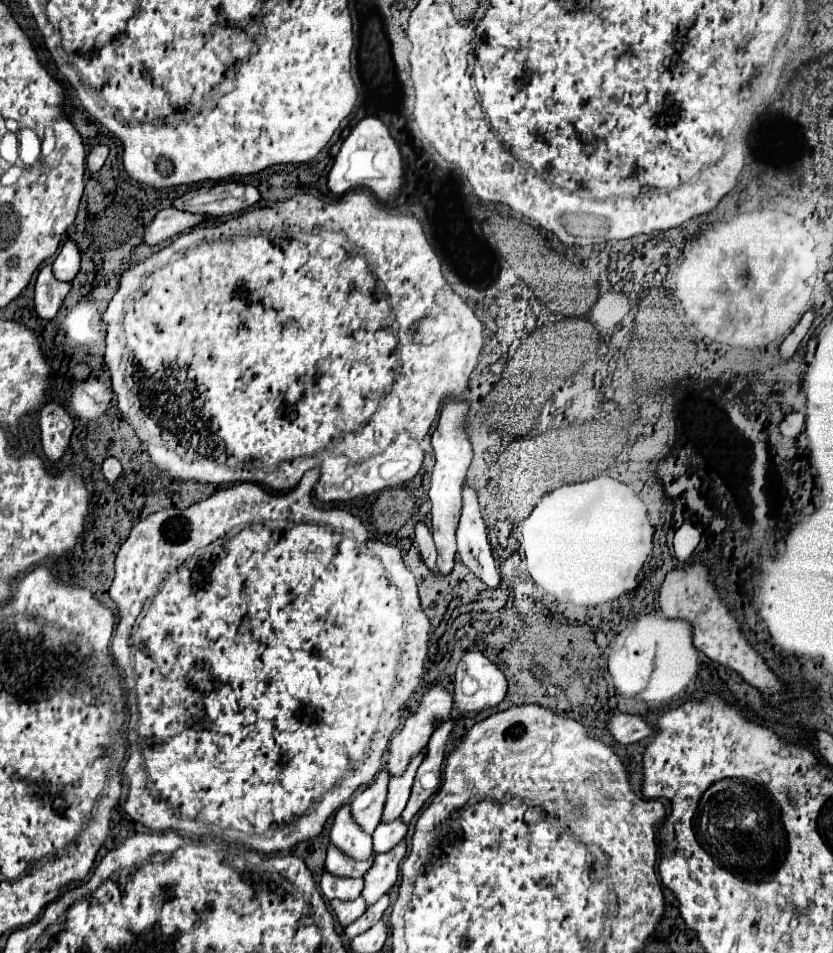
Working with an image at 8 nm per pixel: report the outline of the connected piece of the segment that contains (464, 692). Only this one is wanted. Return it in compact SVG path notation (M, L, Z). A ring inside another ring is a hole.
M473 650L467 652L455 672L455 700L453 700L453 708L451 708L451 720L459 720L459 718L467 718L473 714L479 714L483 710L495 708L507 694L507 680L503 676L503 672L489 660L485 658L481 652Z

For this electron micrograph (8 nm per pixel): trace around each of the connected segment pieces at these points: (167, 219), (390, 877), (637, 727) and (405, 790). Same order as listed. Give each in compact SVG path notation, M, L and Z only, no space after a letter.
M165 208L161 210L155 220L145 228L145 244L149 246L157 246L167 238L173 238L177 234L183 234L185 230L197 228L203 222L211 220L211 216L205 214L191 214L191 212L183 212L177 208Z
M405 840L397 844L393 850L377 854L375 866L369 870L369 874L365 874L365 890L361 894L369 904L375 904L383 894L387 894L395 886L399 876L399 862L403 860L405 854L407 854Z
M613 714L607 722L607 730L617 744L633 744L653 734L653 728L645 722L645 718L631 714Z
M427 746L409 760L409 766L405 768L405 772L401 776L391 776L383 822L389 822L389 818L399 818L401 816L401 812L403 812L407 800L409 800L409 794L411 794L415 772L417 772L417 768L419 768L419 764L423 762L425 756L427 756Z

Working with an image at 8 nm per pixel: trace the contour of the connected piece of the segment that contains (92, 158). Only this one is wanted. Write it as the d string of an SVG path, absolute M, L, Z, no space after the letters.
M105 144L95 146L89 152L89 156L87 156L87 168L89 168L89 172L99 172L101 166L103 166L103 162L105 162L105 158L107 158L107 154L109 154L109 146L105 146Z

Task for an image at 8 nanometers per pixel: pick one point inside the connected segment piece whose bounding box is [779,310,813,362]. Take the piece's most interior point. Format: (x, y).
(789, 346)

